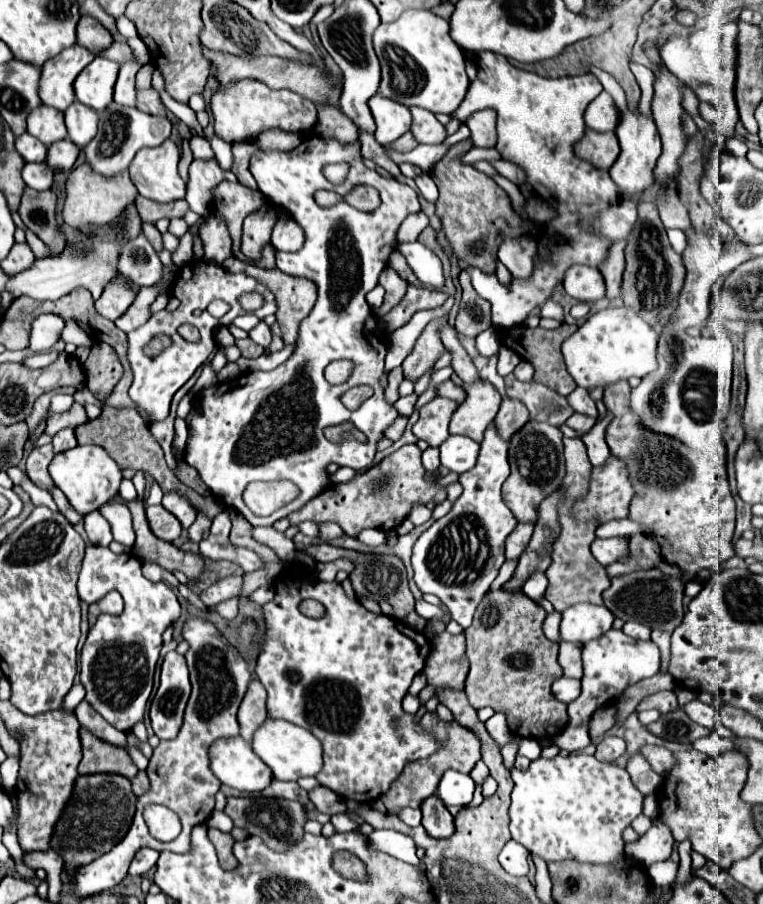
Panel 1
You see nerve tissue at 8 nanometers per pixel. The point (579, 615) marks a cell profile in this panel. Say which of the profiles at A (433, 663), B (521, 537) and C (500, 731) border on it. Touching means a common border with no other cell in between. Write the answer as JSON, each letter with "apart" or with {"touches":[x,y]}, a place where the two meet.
{"A":"apart","B":"apart","C":"apart"}

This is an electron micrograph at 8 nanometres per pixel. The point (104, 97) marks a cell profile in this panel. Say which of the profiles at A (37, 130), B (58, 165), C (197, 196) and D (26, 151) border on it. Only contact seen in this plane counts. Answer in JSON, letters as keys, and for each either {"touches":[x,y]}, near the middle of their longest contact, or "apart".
{"A":"apart","B":"apart","C":"apart","D":"apart"}

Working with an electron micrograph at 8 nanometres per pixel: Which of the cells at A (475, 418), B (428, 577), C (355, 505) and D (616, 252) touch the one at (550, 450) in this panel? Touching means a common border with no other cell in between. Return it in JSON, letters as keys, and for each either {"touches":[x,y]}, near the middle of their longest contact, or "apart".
{"A":"apart","B":{"touches":[504,482]},"C":"apart","D":"apart"}

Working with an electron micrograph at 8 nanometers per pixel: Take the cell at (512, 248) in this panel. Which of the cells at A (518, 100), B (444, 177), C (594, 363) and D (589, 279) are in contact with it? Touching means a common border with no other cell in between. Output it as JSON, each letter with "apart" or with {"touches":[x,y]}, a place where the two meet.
{"A":{"touches":[525,277]},"B":{"touches":[507,237]},"C":"apart","D":"apart"}

